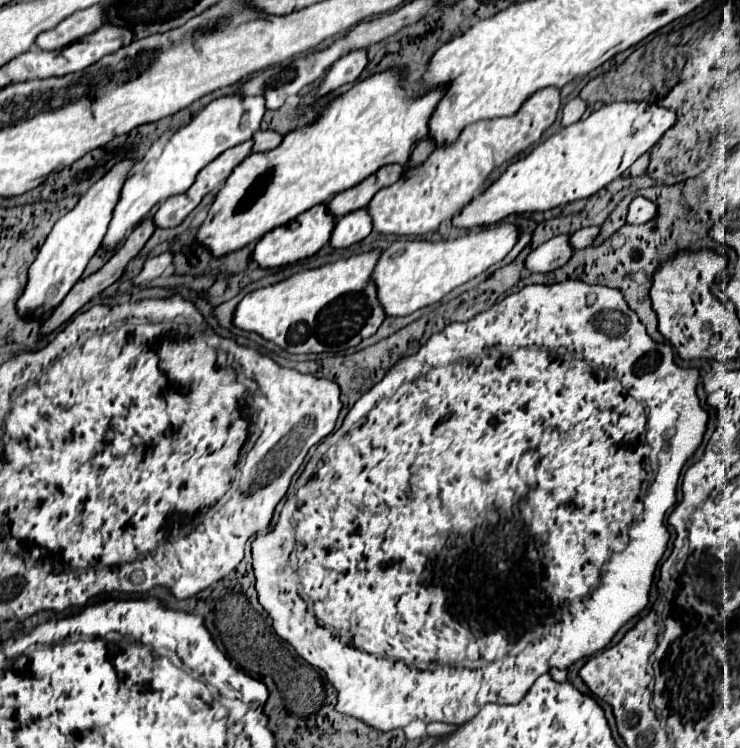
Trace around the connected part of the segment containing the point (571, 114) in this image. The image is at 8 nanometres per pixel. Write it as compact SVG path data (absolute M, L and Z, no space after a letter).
M572 98L562 110L564 112L562 126L568 126L568 124L574 124L576 120L580 120L584 116L584 110L586 110L586 102L582 102L580 98Z

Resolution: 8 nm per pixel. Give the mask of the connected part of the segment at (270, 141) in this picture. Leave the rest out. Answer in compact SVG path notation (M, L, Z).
M258 130L258 132L254 132L252 140L254 140L252 152L266 152L266 150L272 150L280 144L282 134L272 132L272 130Z

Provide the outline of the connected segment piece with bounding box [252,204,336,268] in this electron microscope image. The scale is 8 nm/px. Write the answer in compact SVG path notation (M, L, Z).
M318 204L318 208L310 208L310 212L304 212L302 216L298 216L298 220L292 220L290 224L284 224L282 228L274 228L274 232L268 232L256 244L252 258L262 268L276 268L276 266L292 264L296 260L308 258L330 242L334 226L336 226L336 220L334 216L330 216L330 212L326 212L326 204Z

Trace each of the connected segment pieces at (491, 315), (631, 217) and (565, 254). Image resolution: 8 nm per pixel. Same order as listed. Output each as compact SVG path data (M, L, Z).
M564 280L564 282L552 284L552 286L532 284L532 286L524 286L522 290L506 296L504 300L496 302L490 310L476 314L468 322L448 324L442 332L436 332L434 336L430 336L430 340L414 356L406 356L406 360L402 360L402 362L398 360L398 364L374 388L370 388L368 394L364 394L353 405L346 415L341 428L334 431L334 434L330 434L317 447L316 453L312 460L310 460L310 464L308 464L308 466L316 466L316 472L314 469L311 469L313 467L305 468L304 473L311 473L314 476L304 486L298 488L298 492L296 492L298 506L296 506L293 500L287 501L281 511L279 521L272 532L256 536L254 542L252 542L254 576L256 576L258 600L264 606L264 610L268 612L268 616L272 618L272 626L274 626L276 634L282 640L286 640L296 650L296 654L300 658L304 658L308 664L312 664L314 668L320 668L326 674L326 680L336 690L336 706L334 706L336 712L350 714L350 716L362 720L364 724L368 724L372 728L378 728L378 730L384 730L384 732L386 730L404 728L412 720L422 720L426 724L430 724L430 722L444 722L444 724L456 724L456 726L464 724L464 720L474 718L478 714L478 708L484 706L484 704L488 704L488 702L518 704L524 698L524 694L530 690L530 686L542 674L546 674L550 668L554 668L554 666L556 668L568 668L576 660L580 660L584 656L592 656L594 652L606 648L610 644L610 640L614 638L614 634L620 630L620 626L624 622L628 622L628 618L636 616L648 604L650 588L652 588L652 580L654 580L654 572L656 572L656 566L658 566L658 562L660 562L660 558L662 558L662 554L666 550L668 538L670 538L670 534L668 534L666 526L664 526L664 512L676 505L676 488L680 472L682 472L682 466L696 452L696 448L700 446L700 442L702 442L702 438L706 434L706 428L708 428L708 414L700 406L700 400L698 400L698 394L696 394L698 370L696 368L680 368L680 366L676 366L676 362L672 358L674 358L674 352L672 352L670 344L658 344L658 342L654 342L646 334L644 324L628 308L628 304L622 298L620 290L614 290L614 288L608 288L608 286L600 286L600 284L590 286L590 284L580 282L580 280Z
M636 196L628 208L628 222L644 224L646 220L652 220L654 214L656 214L656 204L644 196Z
M554 236L536 250L532 250L524 262L528 272L552 272L564 266L572 256L568 236Z

